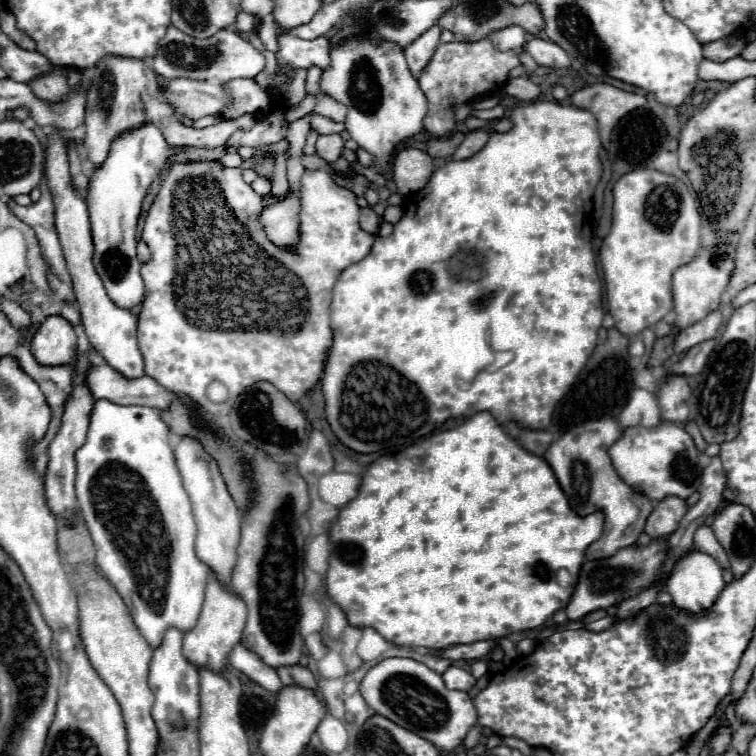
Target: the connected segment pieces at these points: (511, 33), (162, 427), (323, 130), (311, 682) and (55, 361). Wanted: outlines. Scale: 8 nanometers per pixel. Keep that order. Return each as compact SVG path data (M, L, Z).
M509 26L507 30L497 30L495 34L489 36L499 50L519 50L525 44L525 30L519 26Z
M95 400L91 416L89 416L89 430L87 430L87 442L75 452L75 462L77 462L77 478L75 478L75 494L77 494L77 502L79 502L79 510L81 516L85 520L85 526L91 534L93 546L95 546L95 566L97 570L111 582L111 586L117 590L117 594L123 598L123 602L127 604L127 610L135 622L135 626L139 628L139 632L143 634L143 638L147 640L147 644L151 648L159 648L163 642L163 636L169 628L177 628L181 632L189 632L195 628L195 622L199 618L199 610L203 606L203 594L205 594L205 586L209 582L209 570L207 566L203 566L203 562L199 562L199 558L195 556L193 544L195 544L195 520L191 514L191 504L187 498L187 492L181 484L181 476L179 470L175 466L175 456L173 450L169 446L169 430L167 424L159 418L159 412L155 408L149 406L115 406L113 402L107 400Z
M317 114L317 116L313 116L311 126L313 126L313 130L317 130L319 134L333 134L333 132L343 132L343 130L345 130L345 124L331 122L329 118L319 116L319 114Z
M285 666L283 670L277 670L277 674L285 686L301 686L317 692L317 678L303 666Z
M47 316L31 342L31 352L35 358L39 358L39 362L51 362L51 366L59 366L59 362L71 362L75 358L75 348L75 330L61 316Z

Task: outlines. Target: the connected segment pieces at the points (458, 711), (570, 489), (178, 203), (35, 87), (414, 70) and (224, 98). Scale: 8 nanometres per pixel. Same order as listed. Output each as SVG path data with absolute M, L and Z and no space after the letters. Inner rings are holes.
M387 658L375 664L361 682L361 694L377 714L413 730L445 752L459 748L477 722L477 712L467 692L447 690L437 672L411 658Z
M601 418L601 420L591 420L575 426L573 430L565 432L557 442L549 446L545 452L545 460L551 466L555 478L559 480L565 496L569 498L571 508L579 516L587 516L591 512L601 510L605 516L605 528L601 540L593 542L591 548L587 550L587 560L597 560L597 558L609 558L623 546L633 546L637 542L637 536L645 528L645 520L653 510L653 504L649 498L643 498L639 492L631 490L625 482L621 482L615 476L615 470L609 460L609 446L619 438L621 428L613 418Z
M215 162L171 166L143 228L143 242L153 254L151 262L141 266L145 300L139 314L139 348L145 358L147 376L175 394L195 398L215 416L229 414L235 398L255 382L271 382L291 402L299 402L317 384L333 342L329 326L331 286L347 266L371 252L375 236L359 226L357 196L349 188L339 186L327 170L305 170L301 198L301 244L293 252L279 250L267 242L263 226L255 222L255 214L277 200L265 200L255 194L243 182L241 168L221 168ZM213 380L229 390L223 404L207 398L207 386Z
M55 70L51 74L35 78L29 86L33 94L45 102L63 102L71 94L71 88L67 86L67 70Z
M433 26L431 30L427 30L427 34L419 36L411 46L405 48L407 66L415 78L419 78L423 68L431 62L435 50L437 50L437 44L439 44L439 34L441 34L441 28Z
M175 78L169 80L161 90L161 98L169 104L177 114L187 116L191 120L219 114L223 106L227 106L229 96L219 82L199 82L191 78Z

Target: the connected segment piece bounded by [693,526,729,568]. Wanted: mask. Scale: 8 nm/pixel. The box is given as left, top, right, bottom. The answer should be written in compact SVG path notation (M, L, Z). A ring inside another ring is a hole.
M699 526L697 532L695 532L695 538L693 538L693 548L713 556L721 568L729 568L729 562L727 562L727 554L723 550L723 546L717 542L711 526Z

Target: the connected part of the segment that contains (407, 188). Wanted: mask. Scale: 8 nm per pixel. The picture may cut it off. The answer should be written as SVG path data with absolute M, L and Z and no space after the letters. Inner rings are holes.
M405 148L393 158L393 180L403 196L419 192L429 182L433 170L435 160L427 152L415 148Z

